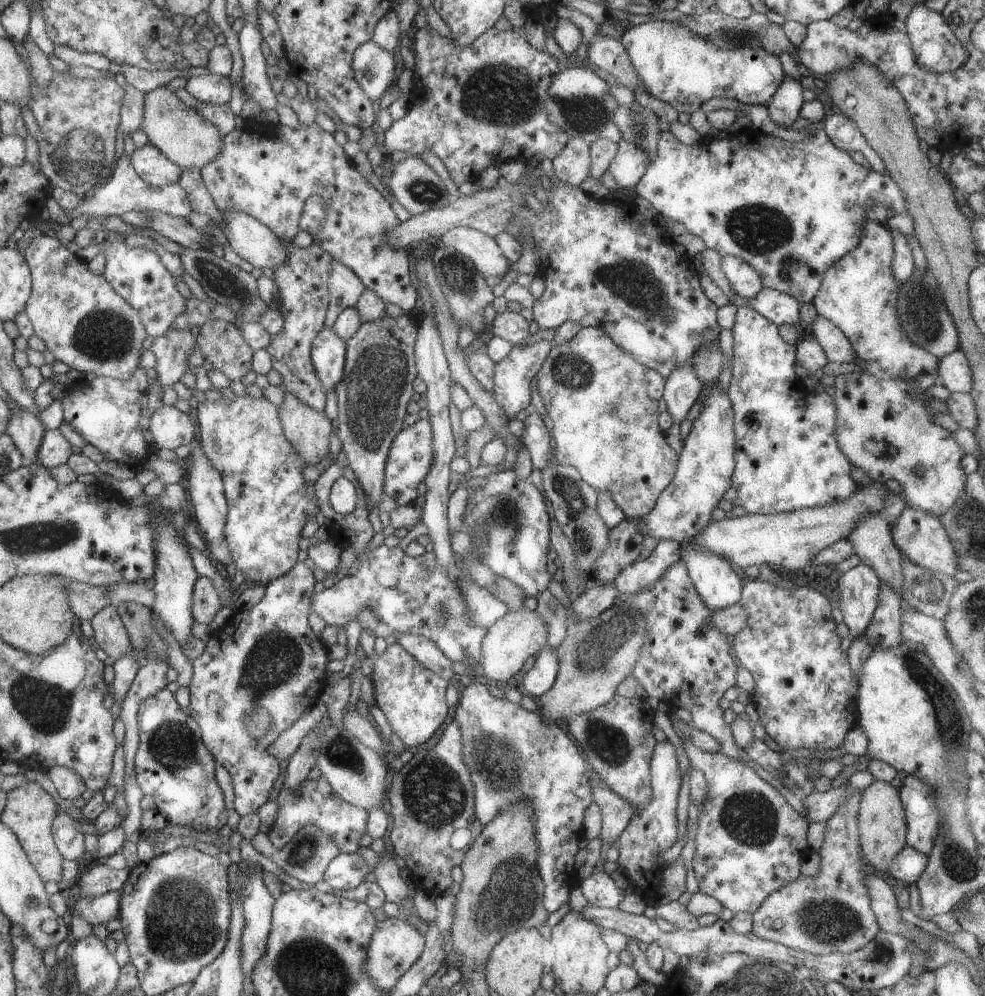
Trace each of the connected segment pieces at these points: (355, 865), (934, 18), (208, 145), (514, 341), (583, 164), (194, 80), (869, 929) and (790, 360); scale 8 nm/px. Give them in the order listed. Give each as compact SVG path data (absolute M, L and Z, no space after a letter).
M340 853L328 865L323 880L336 891L347 891L355 889L370 872L360 853Z
M920 3L910 11L905 23L916 60L927 71L952 72L967 61L967 50L955 32L948 26L942 13L930 10L924 3Z
M168 86L147 92L144 114L139 128L169 159L182 170L202 168L219 155L222 139L218 128L210 124L198 111L182 102Z
M508 308L495 316L492 324L487 328L489 336L500 336L512 345L520 345L530 336L529 322Z
M570 138L562 152L553 160L555 176L561 182L576 185L590 175L591 152L589 144L581 138Z
M210 73L189 78L185 89L199 102L222 106L230 100L232 84L229 77Z
M847 783L847 799L840 803L836 812L826 821L824 839L819 852L821 865L818 876L799 876L791 883L785 884L777 891L771 892L764 902L753 912L752 932L763 938L784 946L811 952L817 955L827 955L830 953L848 954L866 946L877 936L879 924L871 907L869 888L865 877L870 868L863 858L859 835L859 804L863 799L863 790Z
M738 307L734 336L734 359L729 397L733 404L737 451L733 487L738 490L746 514L767 515L795 511L804 507L822 507L832 501L847 499L858 485L852 478L853 466L838 446L835 430L837 406L826 391L813 393L796 375L797 345L782 340L779 326L752 307Z

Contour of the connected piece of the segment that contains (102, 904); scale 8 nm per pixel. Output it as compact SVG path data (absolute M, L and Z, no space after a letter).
M110 891L95 897L80 894L71 909L72 914L87 921L92 927L107 924L114 918L119 918L119 898L119 891Z

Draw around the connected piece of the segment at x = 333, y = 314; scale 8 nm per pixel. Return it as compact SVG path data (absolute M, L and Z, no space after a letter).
M333 258L329 278L331 297L324 326L332 329L338 315L345 308L355 308L365 290L360 277L351 268Z

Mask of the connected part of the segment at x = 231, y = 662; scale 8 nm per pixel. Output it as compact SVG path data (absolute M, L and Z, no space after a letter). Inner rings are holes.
M297 562L290 572L284 574L280 578L273 580L265 589L265 594L258 604L256 604L250 610L239 610L236 614L232 614L230 620L219 630L215 631L210 637L210 640L206 643L202 656L199 656L193 662L193 679L191 680L189 691L191 694L190 708L193 710L192 716L196 719L196 722L200 725L201 735L206 745L209 748L211 755L215 758L215 762L221 764L228 770L232 780L233 789L235 792L235 810L240 816L247 815L253 812L258 812L258 808L263 804L266 804L270 798L270 792L273 789L274 782L280 774L280 762L276 756L268 752L268 747L278 738L278 735L287 728L290 728L305 712L314 704L314 696L318 696L323 692L323 687L327 680L327 663L330 661L330 657L327 655L327 644L310 628L308 623L308 617L313 610L311 603L314 596L314 586L316 586L316 579L314 579L313 569L306 565L305 562ZM258 707L264 707L270 713L272 717L272 724L268 734L261 739L255 739L249 735L247 728L243 725L243 718L251 712L254 712Z

